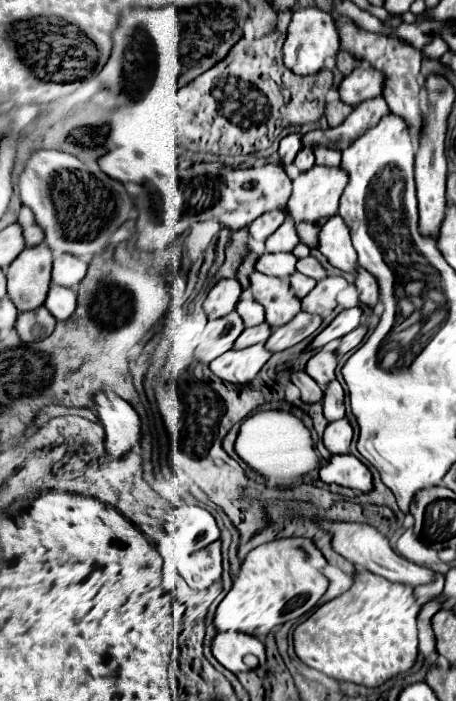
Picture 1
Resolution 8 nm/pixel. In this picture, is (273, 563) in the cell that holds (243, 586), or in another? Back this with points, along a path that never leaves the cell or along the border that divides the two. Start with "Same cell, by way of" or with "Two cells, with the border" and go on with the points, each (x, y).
Same cell, by way of (272, 573)

